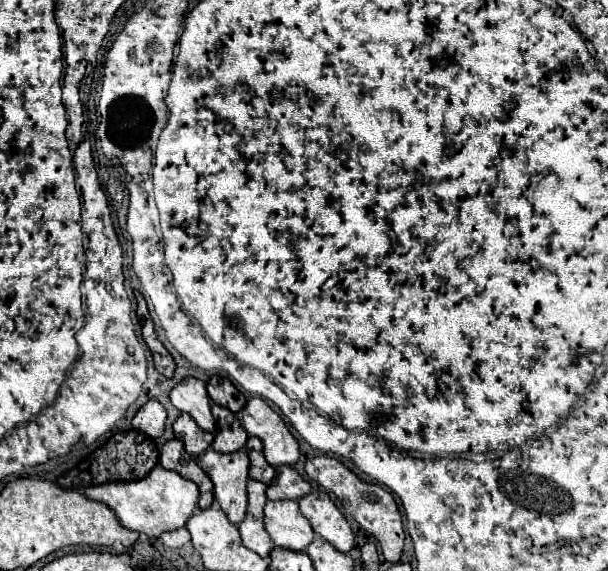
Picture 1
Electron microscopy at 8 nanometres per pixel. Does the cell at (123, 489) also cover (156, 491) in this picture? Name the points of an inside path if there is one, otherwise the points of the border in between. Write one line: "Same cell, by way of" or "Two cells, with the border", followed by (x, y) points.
Same cell, by way of (140, 489)

